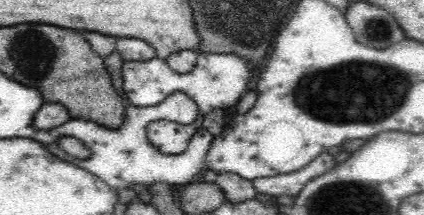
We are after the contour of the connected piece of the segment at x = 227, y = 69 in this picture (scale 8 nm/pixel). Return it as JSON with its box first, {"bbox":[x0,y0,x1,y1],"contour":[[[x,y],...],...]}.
{"bbox":[122,53,252,155],"contour":[[[202,53],[198,57],[198,63],[194,65],[194,69],[190,73],[182,73],[182,75],[174,73],[170,69],[170,65],[166,63],[166,59],[160,59],[160,57],[154,57],[152,61],[146,61],[146,63],[126,61],[122,67],[122,81],[124,81],[122,87],[124,87],[124,97],[128,103],[132,103],[136,107],[156,107],[174,93],[186,93],[198,105],[198,117],[190,125],[178,125],[178,123],[160,119],[146,127],[152,147],[156,147],[164,155],[184,153],[192,135],[202,127],[202,121],[208,113],[224,111],[228,107],[238,105],[240,99],[248,93],[250,77],[252,77],[250,65],[244,59],[238,59],[236,55],[230,55],[230,53],[222,53],[222,55],[218,55],[218,53],[204,55]]]}

